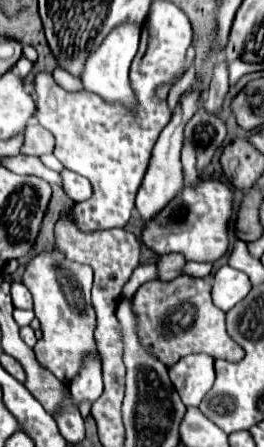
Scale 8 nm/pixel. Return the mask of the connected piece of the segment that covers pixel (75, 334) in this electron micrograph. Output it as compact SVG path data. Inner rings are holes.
M45 250L25 264L23 282L33 296L33 312L41 322L43 332L41 340L35 344L35 356L63 384L69 384L81 368L81 358L89 350L95 350L95 310L91 306L93 270L65 260L65 256L57 250Z

